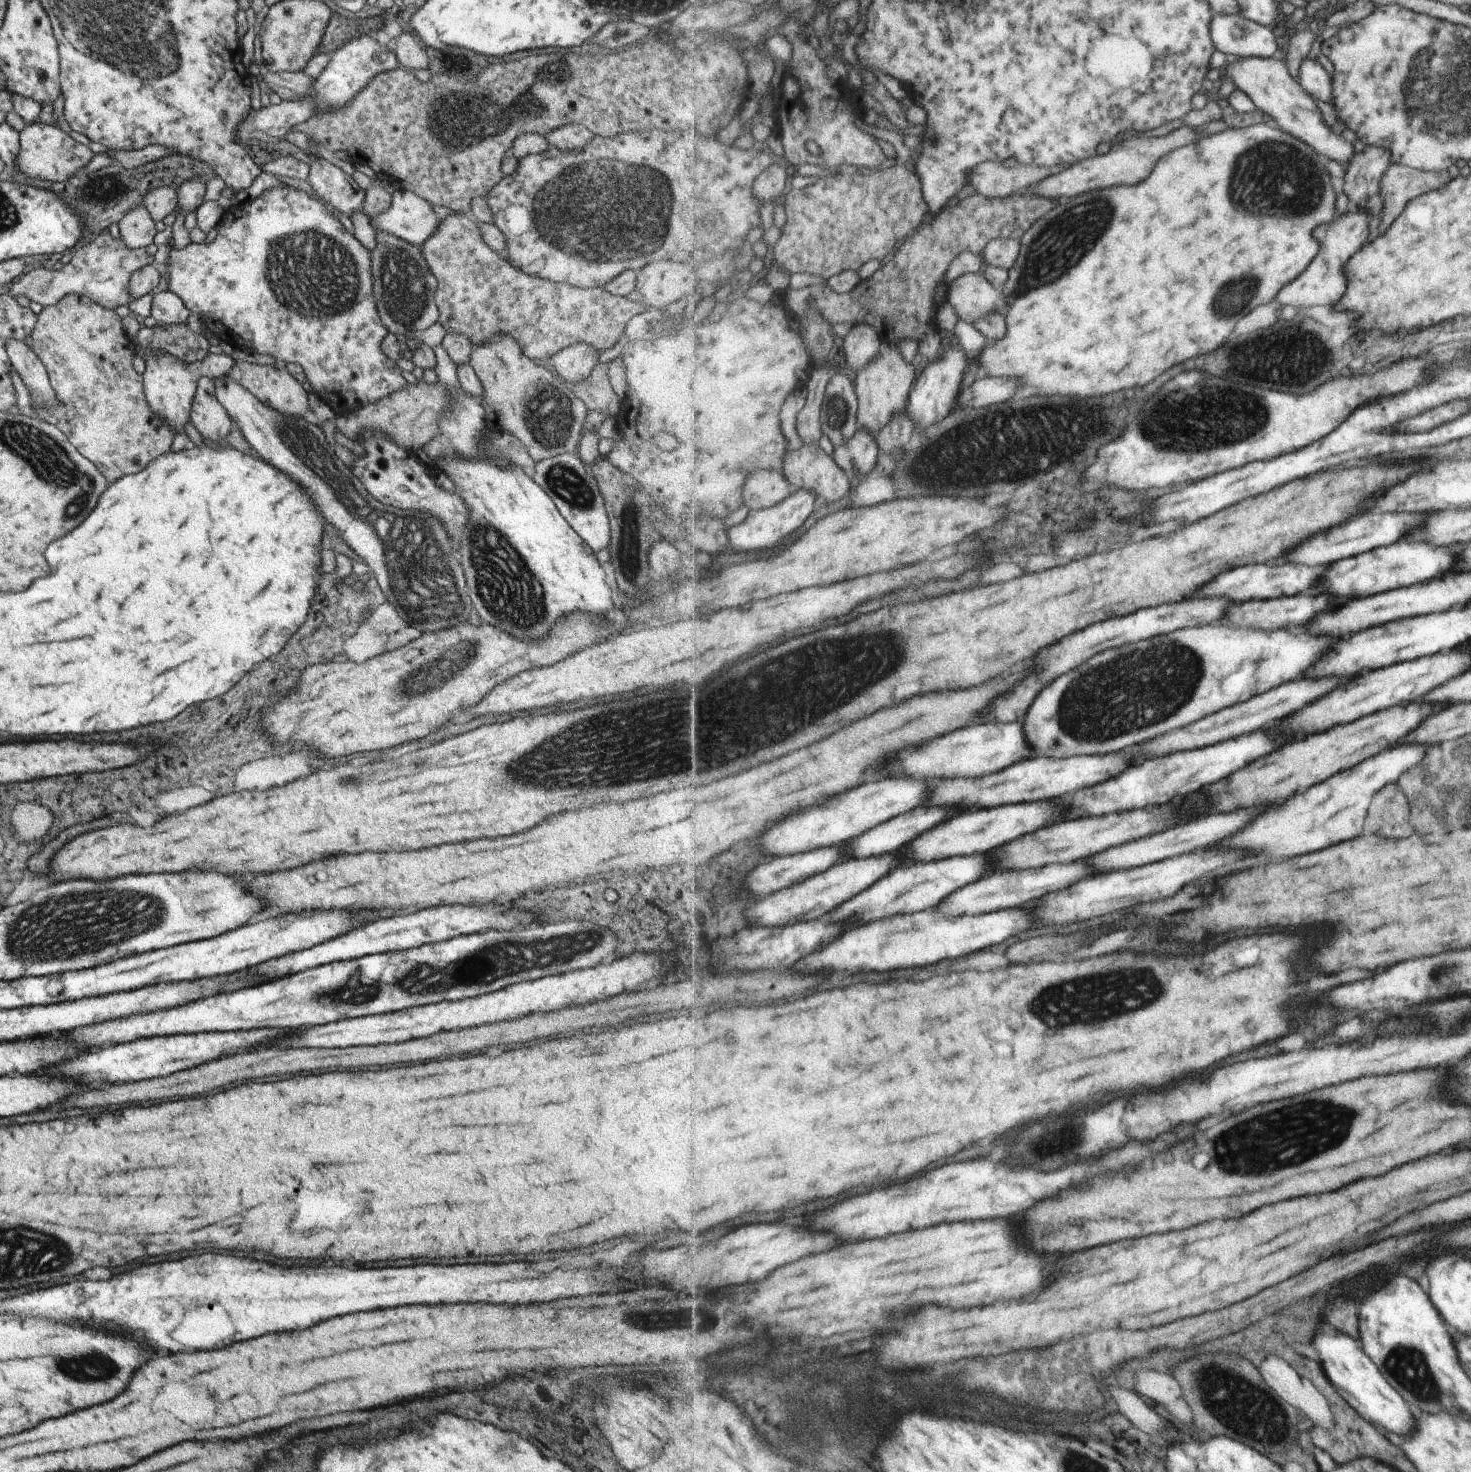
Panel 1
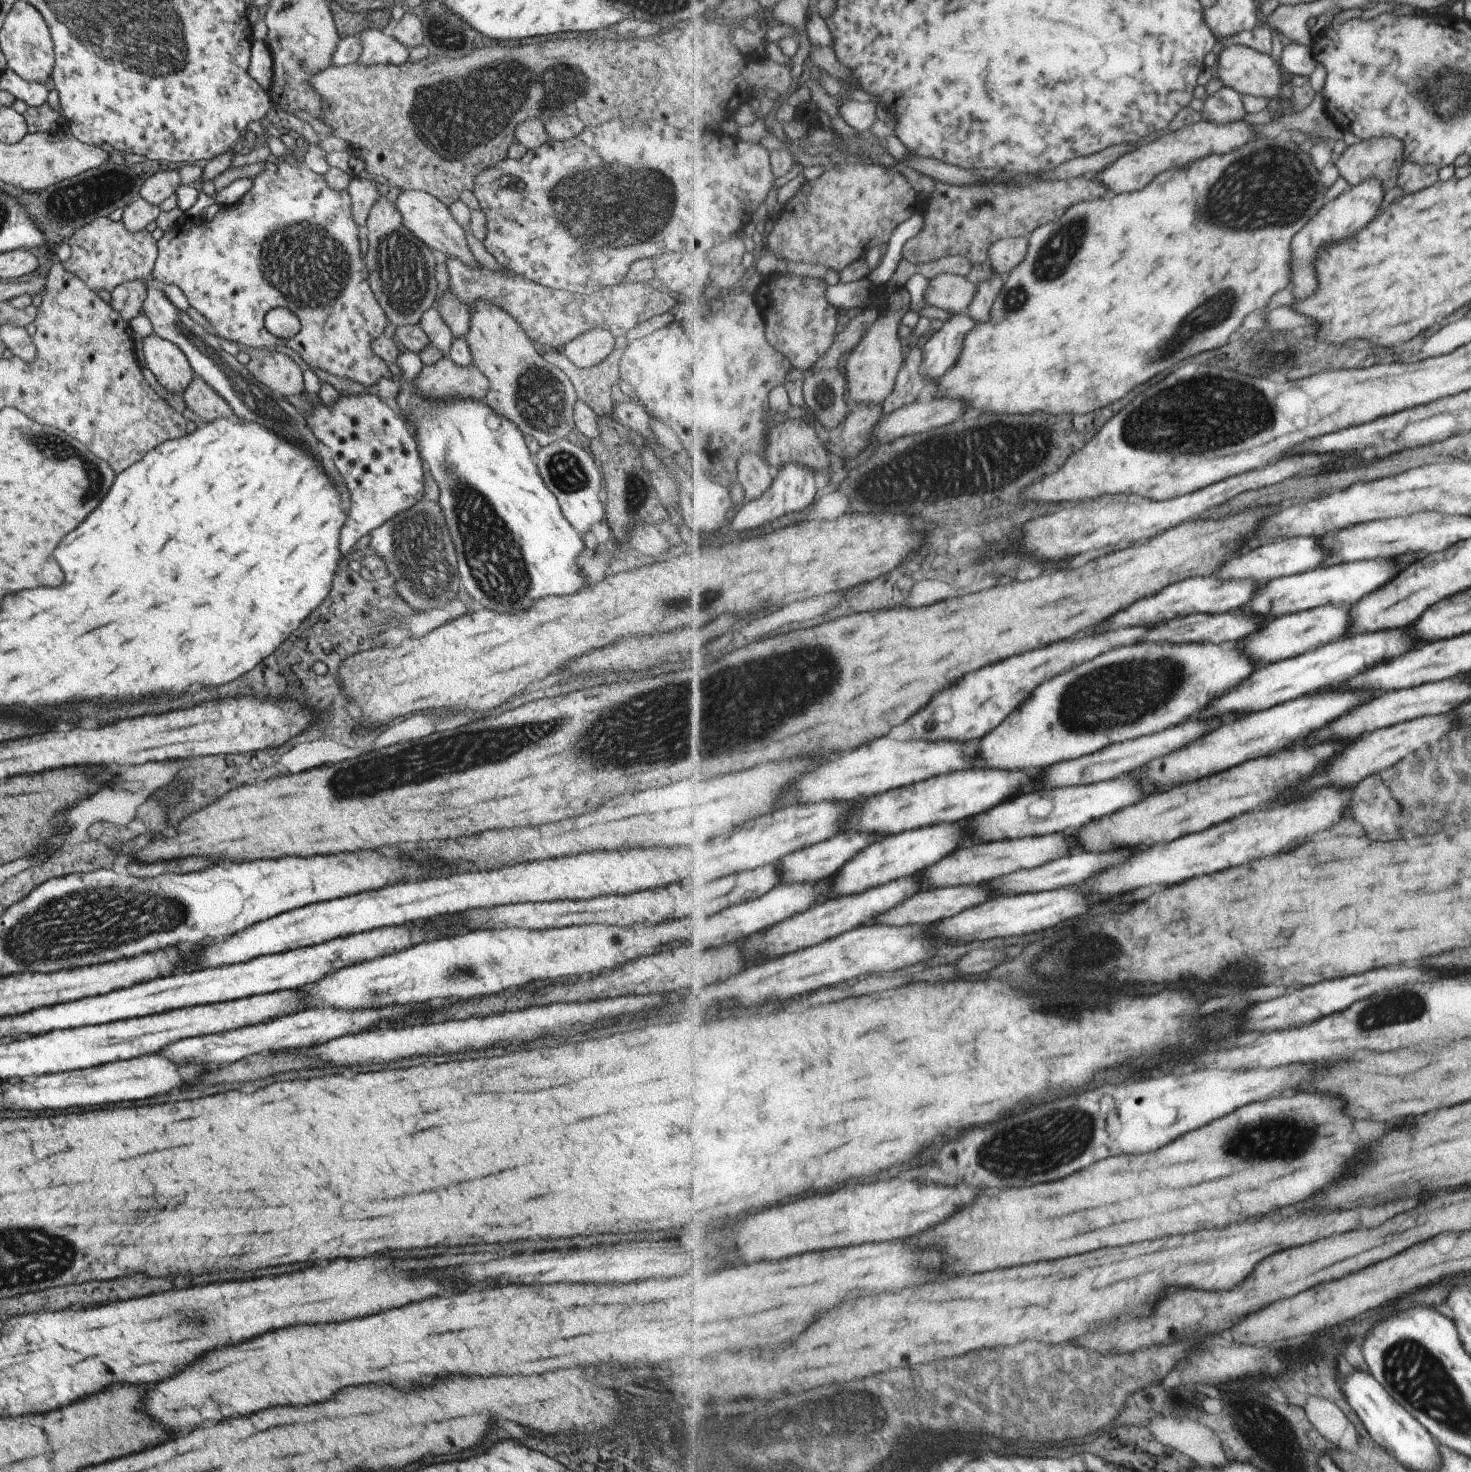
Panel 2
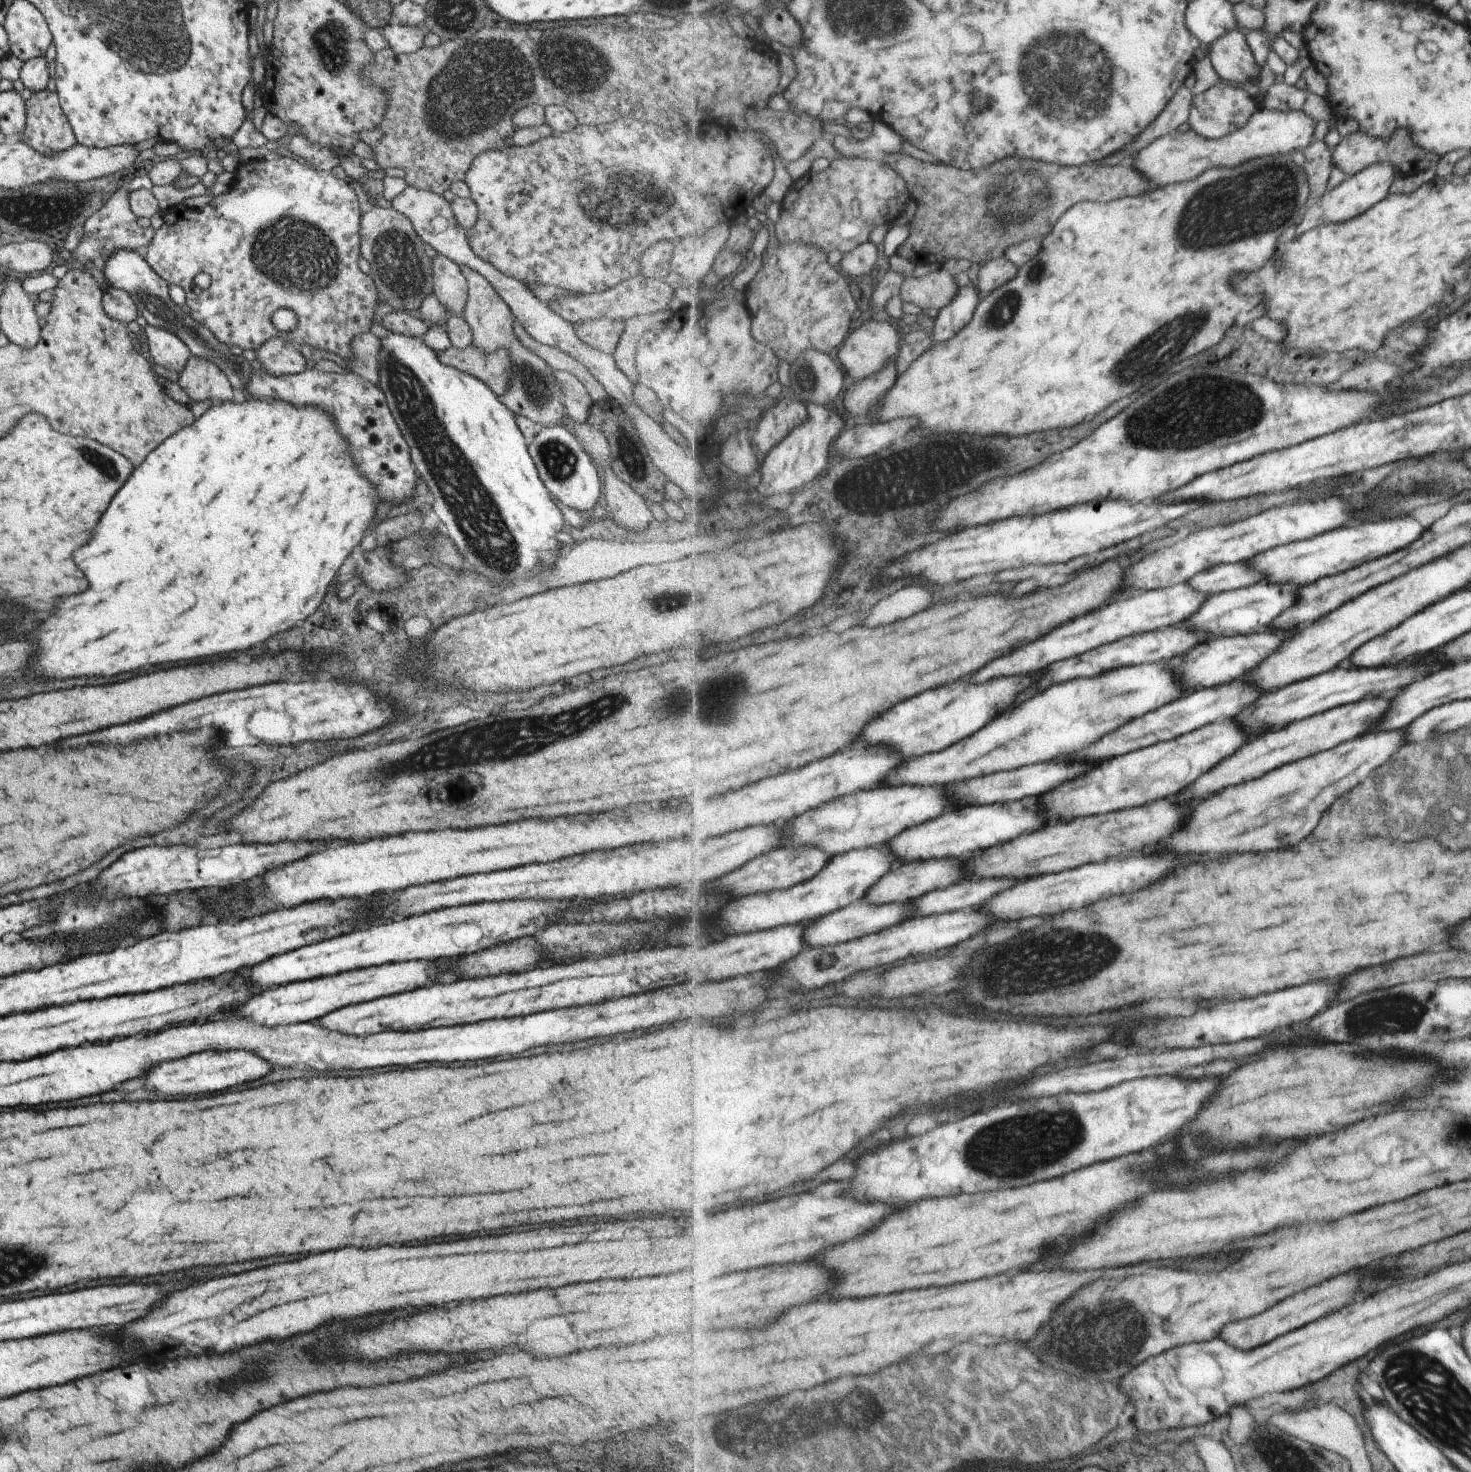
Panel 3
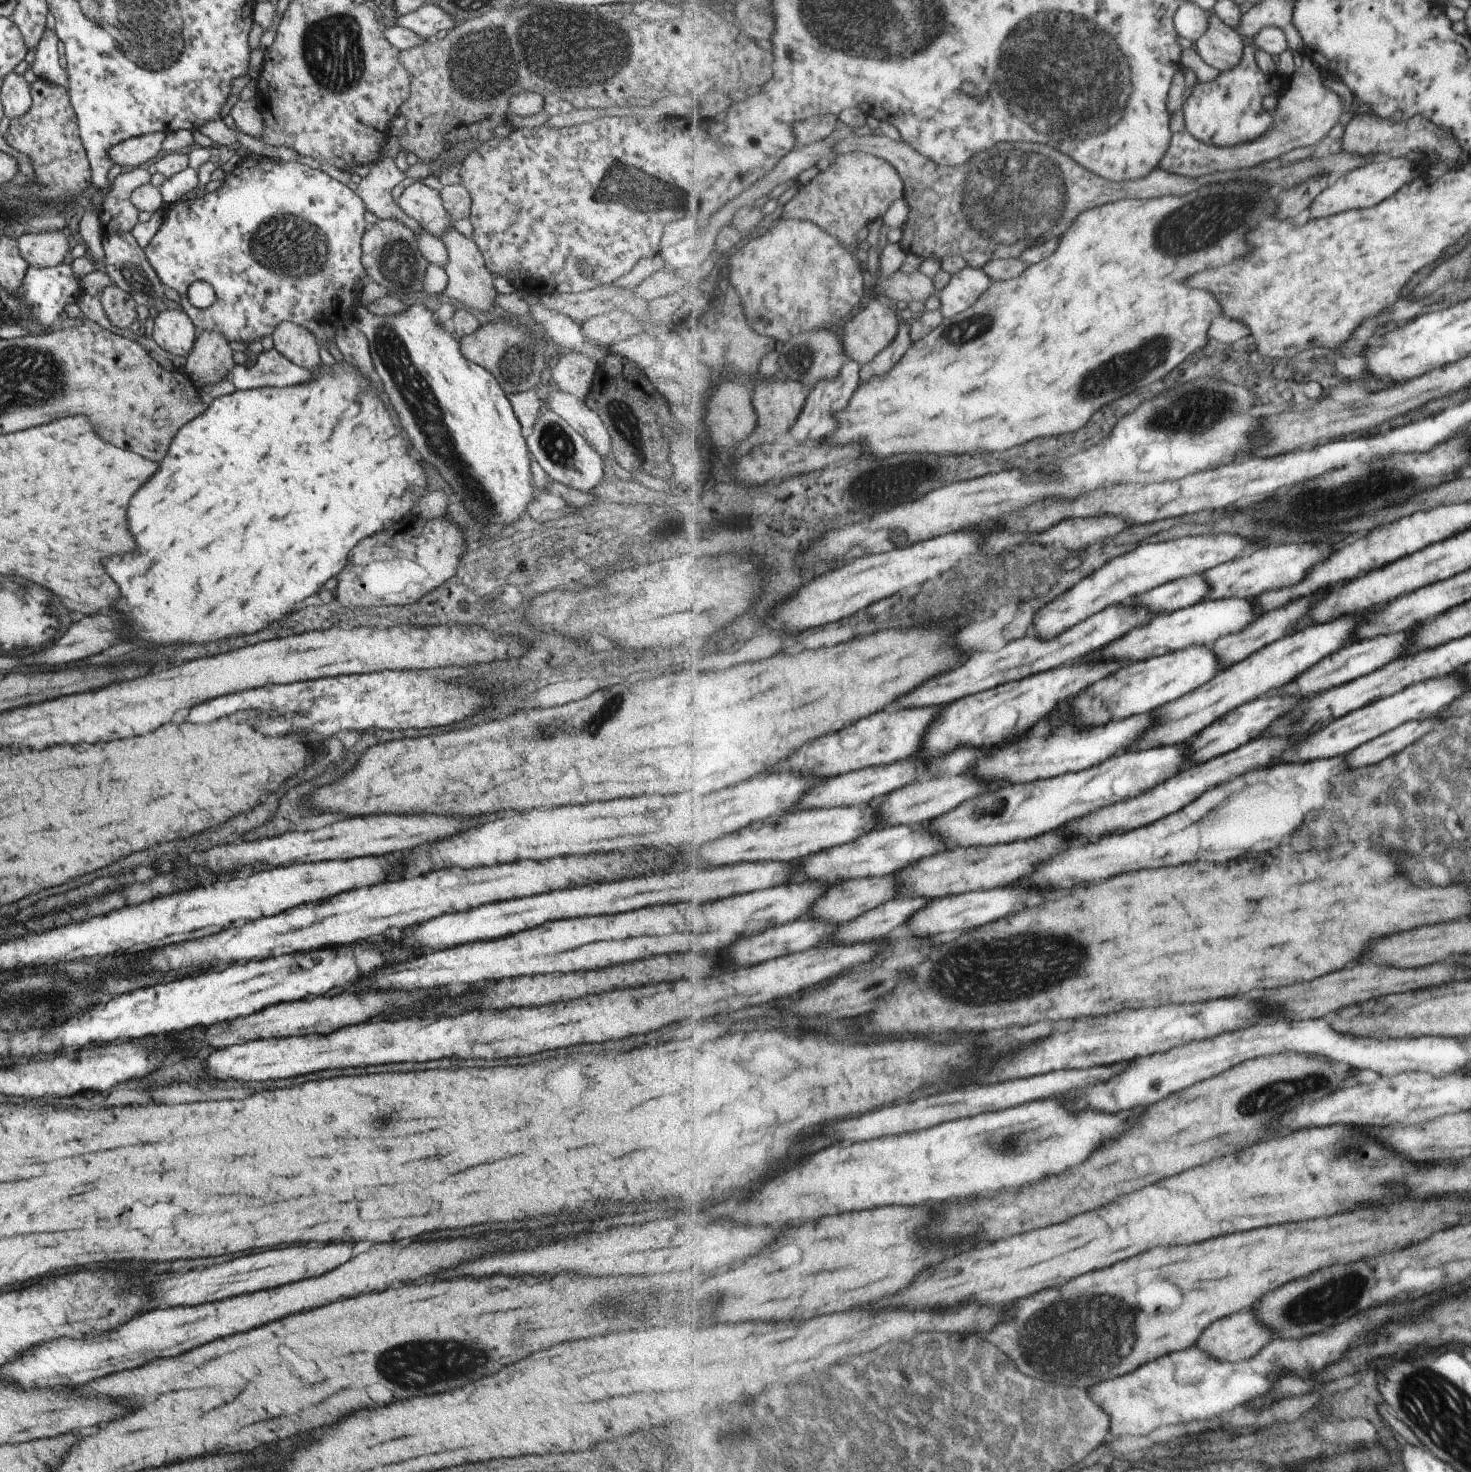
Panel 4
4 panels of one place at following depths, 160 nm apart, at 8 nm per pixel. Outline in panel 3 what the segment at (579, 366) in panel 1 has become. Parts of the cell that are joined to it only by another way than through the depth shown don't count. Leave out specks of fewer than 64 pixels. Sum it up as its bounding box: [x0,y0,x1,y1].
[575,319,624,354]

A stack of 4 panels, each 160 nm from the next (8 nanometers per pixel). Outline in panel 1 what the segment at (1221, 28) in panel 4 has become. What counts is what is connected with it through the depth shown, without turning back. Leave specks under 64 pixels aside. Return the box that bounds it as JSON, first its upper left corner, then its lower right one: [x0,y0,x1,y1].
[1223,57,1355,166]

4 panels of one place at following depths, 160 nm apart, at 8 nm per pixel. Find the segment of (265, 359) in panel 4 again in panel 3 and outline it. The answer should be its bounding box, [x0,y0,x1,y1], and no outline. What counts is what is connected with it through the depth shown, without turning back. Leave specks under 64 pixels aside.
[244,367,417,506]

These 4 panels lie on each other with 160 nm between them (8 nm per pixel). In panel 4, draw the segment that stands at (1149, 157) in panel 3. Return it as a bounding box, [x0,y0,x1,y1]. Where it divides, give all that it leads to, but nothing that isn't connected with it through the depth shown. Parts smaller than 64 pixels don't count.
[1160,62,1343,178]

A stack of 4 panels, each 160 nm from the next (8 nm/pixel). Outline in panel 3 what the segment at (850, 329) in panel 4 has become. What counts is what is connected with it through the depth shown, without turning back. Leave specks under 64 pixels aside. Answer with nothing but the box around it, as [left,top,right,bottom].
[836,321,903,382]

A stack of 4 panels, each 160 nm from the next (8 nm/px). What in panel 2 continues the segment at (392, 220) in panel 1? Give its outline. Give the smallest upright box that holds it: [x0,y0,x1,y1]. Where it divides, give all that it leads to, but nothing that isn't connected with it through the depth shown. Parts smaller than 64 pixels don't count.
[394,190,476,267]

